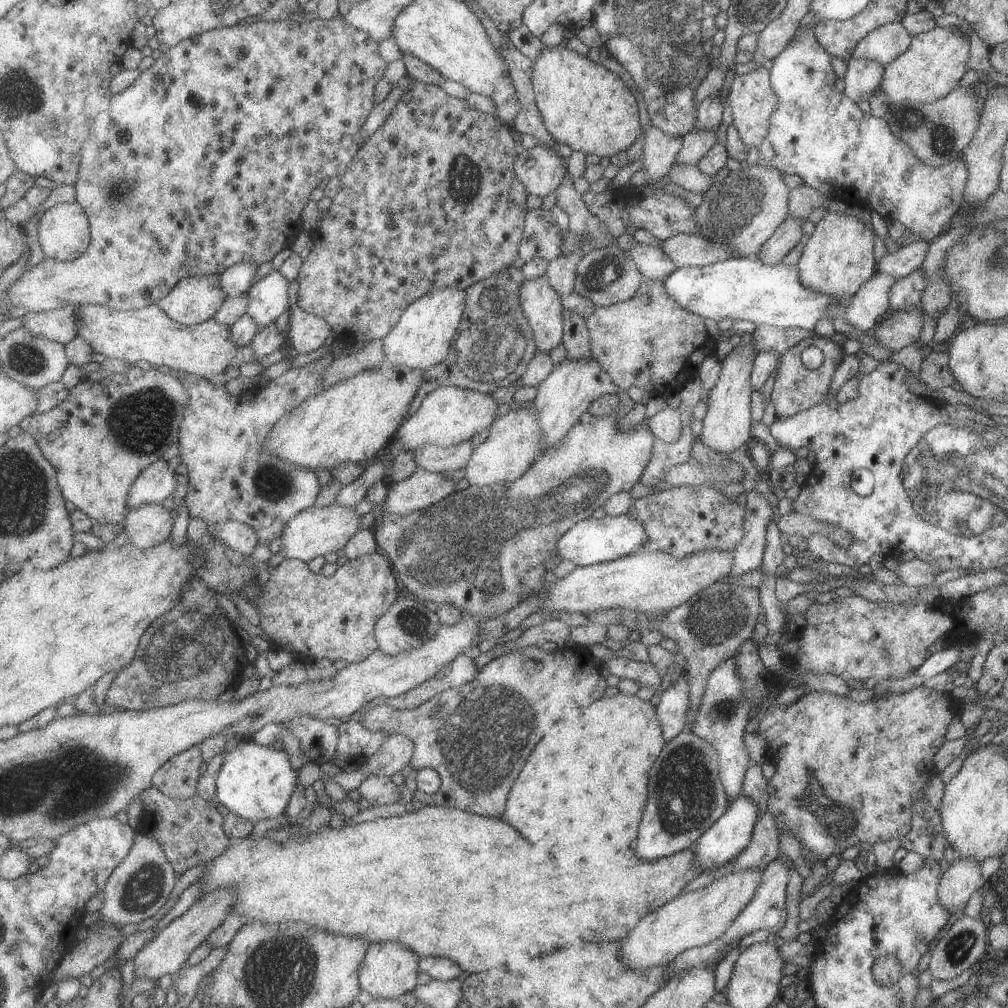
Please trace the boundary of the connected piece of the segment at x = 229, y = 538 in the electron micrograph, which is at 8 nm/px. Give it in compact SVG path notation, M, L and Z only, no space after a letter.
M237 521L212 523L208 526L208 532L212 538L224 542L226 546L230 546L230 549L244 555L252 555L256 546L259 545L256 532L246 524Z

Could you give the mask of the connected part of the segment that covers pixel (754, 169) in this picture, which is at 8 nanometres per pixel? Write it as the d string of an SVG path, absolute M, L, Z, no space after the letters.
M752 165L748 169L730 172L729 176L715 184L703 195L703 202L695 209L695 216L701 225L701 234L713 242L730 245L735 256L753 258L760 248L774 235L774 232L789 216L789 195L783 174L776 168Z

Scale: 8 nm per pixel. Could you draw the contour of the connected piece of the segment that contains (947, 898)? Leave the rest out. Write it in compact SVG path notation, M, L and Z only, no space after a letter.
M955 851L956 860L952 865L944 865L939 886L939 902L946 908L950 915L963 911L970 897L981 887L986 887L982 878L981 863L973 857L960 857Z

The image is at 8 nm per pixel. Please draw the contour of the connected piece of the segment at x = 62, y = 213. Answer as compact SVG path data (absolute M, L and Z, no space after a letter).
M76 201L56 204L43 212L39 224L38 239L46 258L74 261L88 251L91 244L89 219Z

